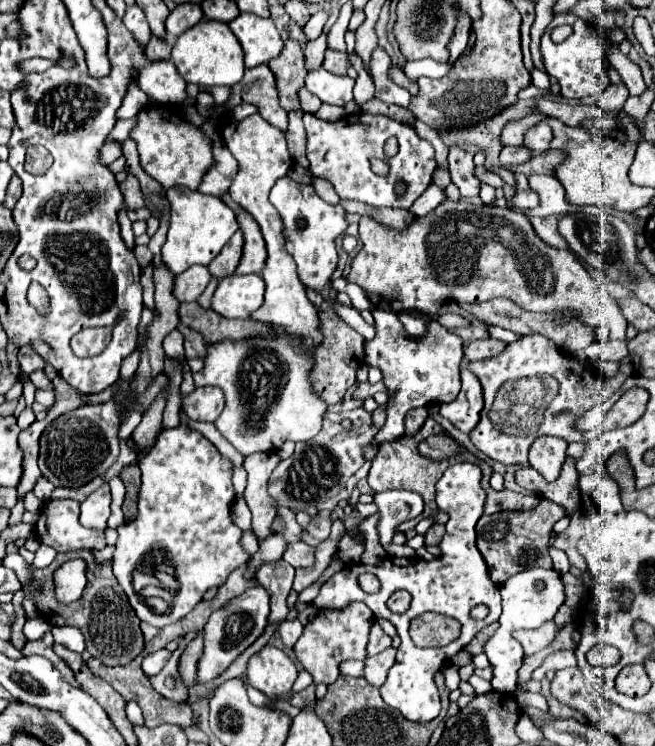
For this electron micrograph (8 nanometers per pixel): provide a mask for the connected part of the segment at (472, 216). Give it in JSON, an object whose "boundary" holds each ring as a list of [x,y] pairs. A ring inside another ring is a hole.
{"boundary":[[[443,201],[429,215],[413,219],[411,225],[401,231],[389,229],[377,223],[373,217],[365,215],[359,221],[359,239],[363,243],[363,249],[351,261],[351,273],[347,275],[347,281],[363,287],[369,301],[379,309],[389,309],[395,313],[421,309],[421,313],[435,317],[445,301],[483,303],[495,297],[505,297],[515,301],[525,311],[577,311],[583,323],[591,327],[597,327],[601,323],[615,325],[615,339],[625,339],[627,321],[619,317],[619,305],[615,305],[611,297],[607,299],[605,295],[601,295],[599,285],[591,279],[591,275],[569,249],[555,249],[539,239],[529,217],[525,217],[523,213],[511,213],[507,207],[503,209],[471,205],[465,201]],[[505,233],[513,233],[513,251],[503,241]]]}

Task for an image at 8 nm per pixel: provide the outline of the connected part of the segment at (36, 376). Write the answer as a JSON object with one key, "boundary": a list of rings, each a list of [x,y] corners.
{"boundary":[[[43,369],[33,371],[29,377],[31,377],[31,381],[33,381],[33,385],[35,385],[37,389],[53,389],[53,385],[51,385],[51,381],[47,379],[47,375],[45,375]]]}

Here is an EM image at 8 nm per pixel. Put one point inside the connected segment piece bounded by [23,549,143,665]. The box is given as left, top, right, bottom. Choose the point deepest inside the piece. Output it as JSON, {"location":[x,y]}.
{"location":[103,614]}

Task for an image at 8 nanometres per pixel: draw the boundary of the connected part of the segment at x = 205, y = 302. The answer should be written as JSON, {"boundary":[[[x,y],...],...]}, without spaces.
{"boundary":[[[212,278],[209,285],[207,285],[207,289],[205,289],[205,293],[197,299],[197,303],[199,303],[203,309],[209,309],[209,307],[211,307],[211,300],[218,283],[218,279]]]}

